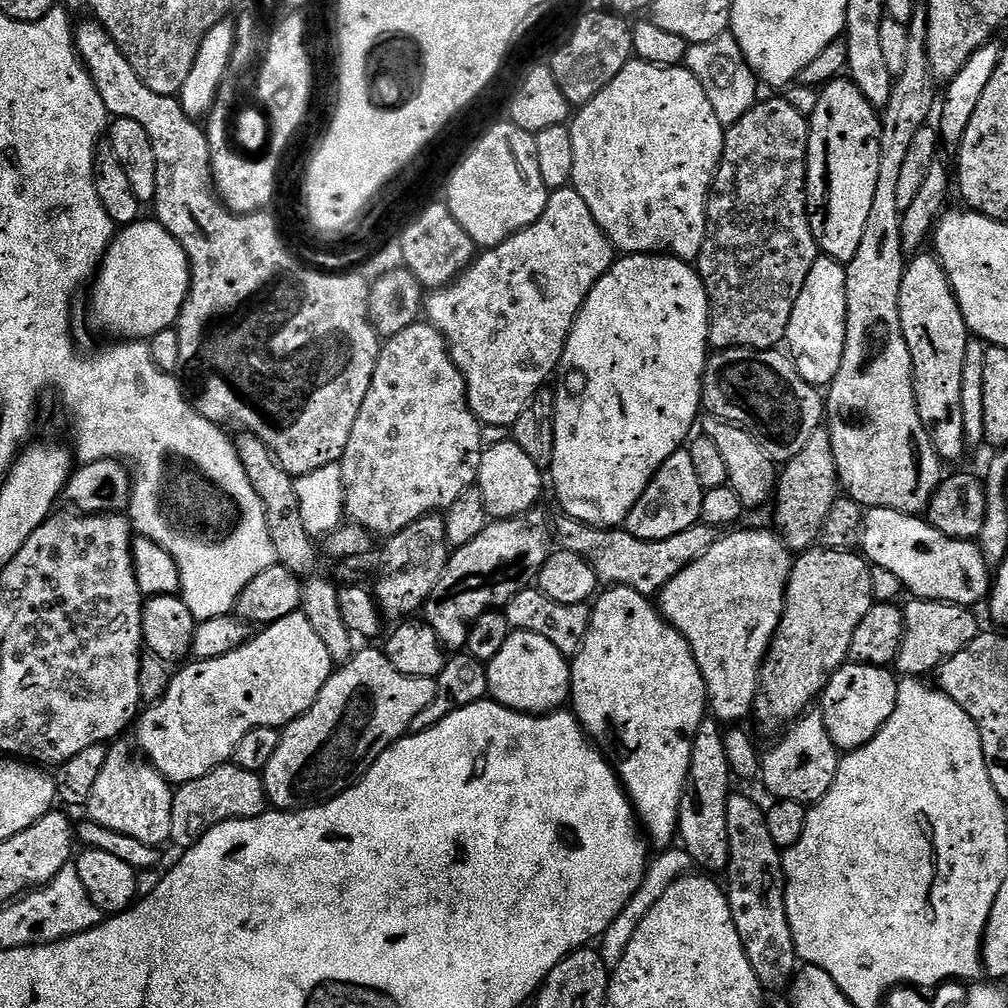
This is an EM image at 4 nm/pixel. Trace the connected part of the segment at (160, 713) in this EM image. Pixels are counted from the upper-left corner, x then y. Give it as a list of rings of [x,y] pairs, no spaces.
[[[303,610],[299,612],[291,612],[286,614],[286,618],[282,618],[278,622],[267,625],[263,630],[251,637],[248,643],[244,644],[238,650],[234,650],[230,654],[226,654],[222,658],[210,658],[209,660],[193,659],[191,662],[185,663],[179,669],[180,673],[173,675],[168,682],[166,694],[156,703],[149,704],[139,713],[138,719],[134,724],[134,732],[136,728],[136,744],[135,747],[141,748],[143,759],[163,774],[165,780],[173,786],[179,786],[186,782],[194,782],[194,778],[202,778],[210,770],[220,768],[224,764],[229,763],[234,754],[234,750],[238,746],[238,742],[242,742],[245,734],[250,734],[250,730],[255,728],[278,728],[283,729],[285,726],[298,719],[306,710],[310,710],[310,706],[318,698],[318,694],[322,690],[322,686],[326,686],[328,679],[332,677],[334,665],[330,658],[330,653],[326,650],[326,645],[318,639],[318,633],[310,627],[310,622],[306,618]]]

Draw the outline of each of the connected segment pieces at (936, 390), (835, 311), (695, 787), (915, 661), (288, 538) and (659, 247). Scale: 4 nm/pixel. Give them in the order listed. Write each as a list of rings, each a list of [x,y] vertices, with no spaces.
[[[916,254],[907,261],[900,287],[900,321],[910,346],[912,377],[916,379],[918,414],[941,461],[960,460],[966,451],[962,424],[962,370],[970,333],[962,318],[946,270],[935,255]]]
[[[820,254],[814,266],[810,266],[810,274],[806,278],[806,286],[802,286],[802,294],[798,294],[798,302],[794,302],[786,348],[806,383],[827,386],[838,374],[838,366],[842,366],[845,342],[846,268]]]
[[[705,718],[692,740],[688,787],[684,789],[680,807],[678,840],[684,851],[690,854],[693,865],[708,874],[723,873],[730,862],[730,838],[726,834],[726,802],[730,795],[728,783],[733,783],[733,780],[721,725],[715,719]]]
[[[909,599],[909,604],[903,605],[904,633],[902,646],[896,655],[895,671],[904,678],[924,678],[935,673],[958,650],[966,650],[970,642],[979,636],[982,625],[976,621],[976,616],[971,607],[963,604],[951,604],[945,600]]]
[[[240,434],[240,437],[235,437],[234,440],[236,449],[238,450],[238,458],[242,460],[242,466],[246,470],[246,478],[250,478],[250,486],[254,486],[254,494],[258,494],[258,498],[262,498],[262,506],[266,509],[266,526],[270,526],[270,538],[274,542],[274,550],[276,551],[276,562],[281,564],[282,566],[286,566],[292,572],[295,572],[297,576],[304,578],[307,577],[307,572],[312,572],[316,568],[316,548],[318,552],[318,544],[312,541],[312,536],[308,533],[308,524],[309,521],[304,517],[302,514],[302,506],[298,506],[298,490],[296,489],[296,482],[295,479],[292,477],[291,474],[285,470],[284,467],[281,466],[280,463],[276,461],[274,458],[274,454],[264,445],[259,438],[251,434]]]
[[[631,59],[625,68],[590,103],[583,105],[580,112],[571,117],[570,127],[574,138],[574,170],[571,187],[590,206],[590,214],[594,214],[594,222],[604,231],[604,237],[612,243],[613,249],[620,254],[643,256],[645,254],[663,254],[676,256],[679,260],[699,261],[702,242],[706,238],[706,222],[708,221],[708,194],[712,190],[712,179],[716,177],[716,167],[720,164],[720,156],[724,153],[724,133],[726,126],[718,122],[718,114],[714,114],[714,106],[710,106],[710,98],[706,98],[706,90],[702,90],[702,82],[694,78],[687,66],[663,68],[647,64],[644,60]]]

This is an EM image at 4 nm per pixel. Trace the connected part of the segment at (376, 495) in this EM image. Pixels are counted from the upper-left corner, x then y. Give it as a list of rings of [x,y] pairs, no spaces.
[[[417,322],[406,326],[402,334],[394,334],[383,341],[378,366],[374,366],[374,378],[370,378],[370,390],[366,390],[366,398],[362,402],[362,410],[358,410],[358,418],[354,422],[354,430],[350,430],[350,442],[344,447],[344,457],[340,459],[340,469],[344,479],[344,510],[351,523],[360,525],[377,537],[387,538],[406,530],[410,522],[431,514],[440,514],[454,502],[458,502],[458,494],[476,484],[476,475],[480,465],[480,453],[485,446],[482,442],[481,423],[468,404],[468,384],[464,380],[464,372],[455,362],[444,334],[431,322]]]

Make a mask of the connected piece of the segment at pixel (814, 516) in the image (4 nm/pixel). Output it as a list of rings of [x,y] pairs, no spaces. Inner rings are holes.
[[[821,426],[814,430],[814,434],[810,434],[810,442],[806,442],[806,446],[802,446],[794,458],[786,461],[776,482],[774,528],[784,545],[793,553],[806,552],[819,541],[826,514],[830,514],[830,506],[834,506],[839,488],[830,434],[827,427]]]

